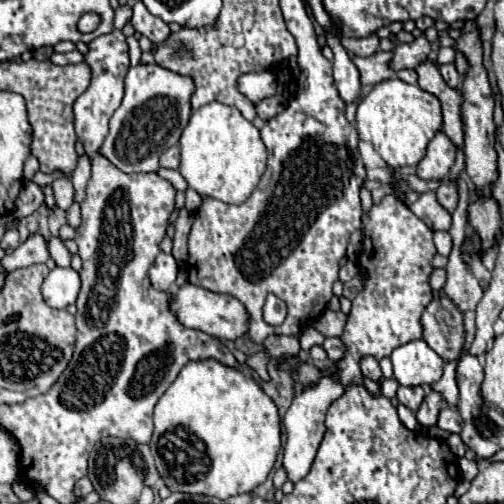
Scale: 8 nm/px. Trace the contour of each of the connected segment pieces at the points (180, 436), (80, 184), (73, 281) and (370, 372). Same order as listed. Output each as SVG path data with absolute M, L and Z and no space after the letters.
M197 360L187 364L159 398L153 420L155 432L149 446L157 470L171 492L203 494L221 500L253 492L265 482L281 448L281 420L273 400L251 376L245 376L237 368L227 368L217 360Z
M81 156L79 158L79 164L73 172L73 186L75 186L75 202L83 202L85 198L85 186L87 186L87 180L91 176L91 162L87 160L87 156Z
M55 268L43 282L43 300L53 308L75 304L81 288L79 274L73 268Z
M365 356L361 360L361 372L363 372L363 376L367 376L367 378L371 378L375 382L379 382L379 376L383 376L381 368L379 368L379 362L373 356Z

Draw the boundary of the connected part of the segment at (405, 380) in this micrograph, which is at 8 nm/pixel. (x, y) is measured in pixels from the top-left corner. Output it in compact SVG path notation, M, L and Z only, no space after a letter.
M413 340L391 354L393 376L401 386L425 386L441 378L443 360L423 340Z

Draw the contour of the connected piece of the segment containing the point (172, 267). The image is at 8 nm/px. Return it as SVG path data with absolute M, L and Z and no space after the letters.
M161 252L153 266L149 268L149 278L151 278L151 284L155 290L171 290L171 286L175 284L175 276L177 276L177 264L175 264L175 258L171 254L165 254Z

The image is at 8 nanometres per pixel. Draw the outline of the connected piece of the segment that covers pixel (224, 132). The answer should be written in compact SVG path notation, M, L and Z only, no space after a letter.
M205 104L195 110L181 134L179 148L179 172L187 180L189 188L225 204L241 204L251 196L265 172L269 156L253 122L245 120L237 108L225 104Z

